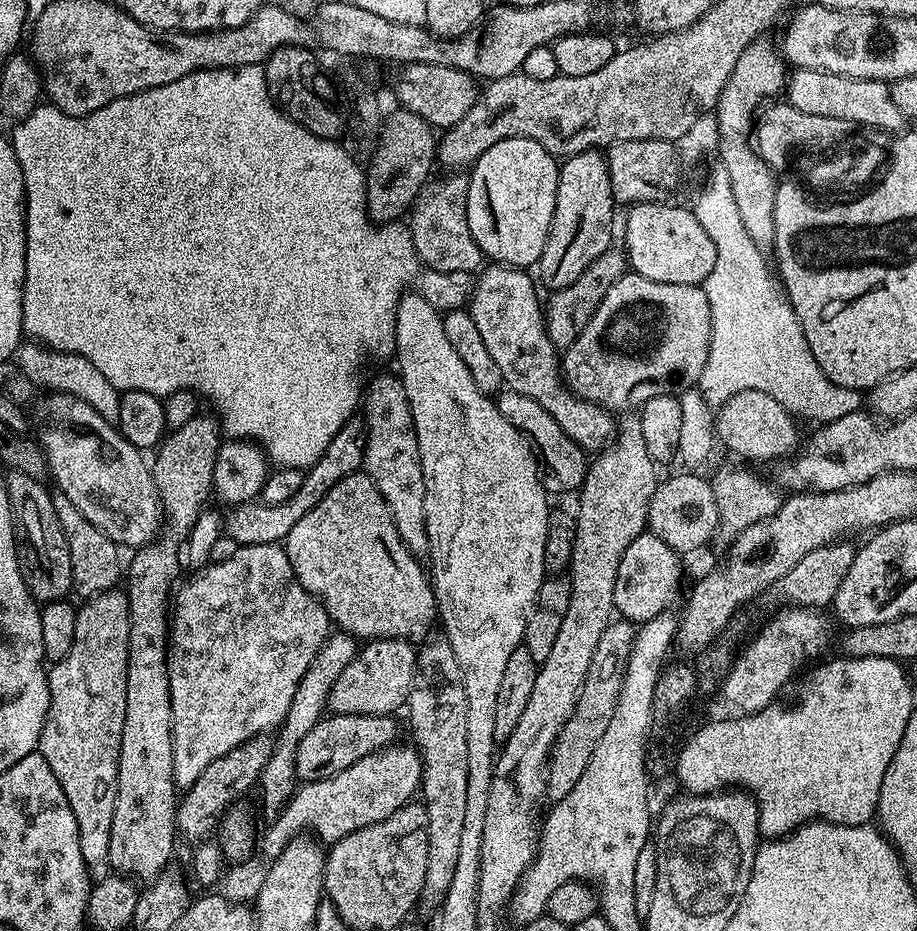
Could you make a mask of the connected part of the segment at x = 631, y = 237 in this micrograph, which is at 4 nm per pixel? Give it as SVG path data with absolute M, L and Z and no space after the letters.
M645 202L631 205L627 212L622 248L631 271L650 278L650 282L703 285L714 270L716 247L710 242L710 234L702 230L695 211L675 208L672 202Z

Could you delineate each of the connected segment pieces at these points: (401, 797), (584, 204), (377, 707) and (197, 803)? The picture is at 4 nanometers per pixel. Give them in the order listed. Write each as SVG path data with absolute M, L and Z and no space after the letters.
M397 742L380 752L366 754L366 758L358 758L354 766L346 766L346 770L330 778L301 783L273 819L277 820L265 832L263 829L259 851L264 851L265 857L275 858L282 854L288 843L301 835L302 830L307 830L317 841L331 846L346 838L346 834L354 834L354 830L362 830L374 822L390 818L390 814L403 808L415 797L412 796L415 792L417 795L423 779L424 763L411 743Z
M600 150L579 152L567 157L559 165L558 190L554 218L542 258L538 265L538 280L548 290L570 286L603 252L613 247L612 240L612 187L605 153Z
M369 640L357 651L354 662L342 670L338 682L330 690L327 711L337 717L342 714L362 714L365 718L388 716L395 708L403 709L416 677L417 649L407 640Z
M271 735L255 736L241 746L230 750L222 758L210 762L196 781L183 793L176 809L176 826L181 833L188 836L204 836L219 825L223 815L237 803L239 796L257 787L266 762L270 762L270 754L274 740Z

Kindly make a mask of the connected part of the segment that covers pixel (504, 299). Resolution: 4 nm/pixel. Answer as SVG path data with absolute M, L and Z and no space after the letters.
M489 263L475 277L466 310L474 318L474 326L478 326L478 334L482 334L486 350L490 350L490 358L494 358L498 370L502 370L505 385L526 398L534 398L585 453L599 453L613 443L617 421L607 408L583 400L564 383L561 357L544 325L542 296L540 300L536 293L538 284L528 275L523 268Z

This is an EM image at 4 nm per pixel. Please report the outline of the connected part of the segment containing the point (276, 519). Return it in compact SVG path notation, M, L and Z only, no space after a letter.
M353 418L346 421L342 430L334 434L330 446L326 446L324 457L314 466L307 469L302 487L298 489L298 494L281 504L265 504L263 502L249 502L246 504L237 504L231 509L229 516L223 517L224 532L233 540L233 545L243 546L245 544L280 544L287 541L290 530L294 530L297 524L305 514L310 514L342 478L350 474L361 471L364 462L364 422L363 419Z

